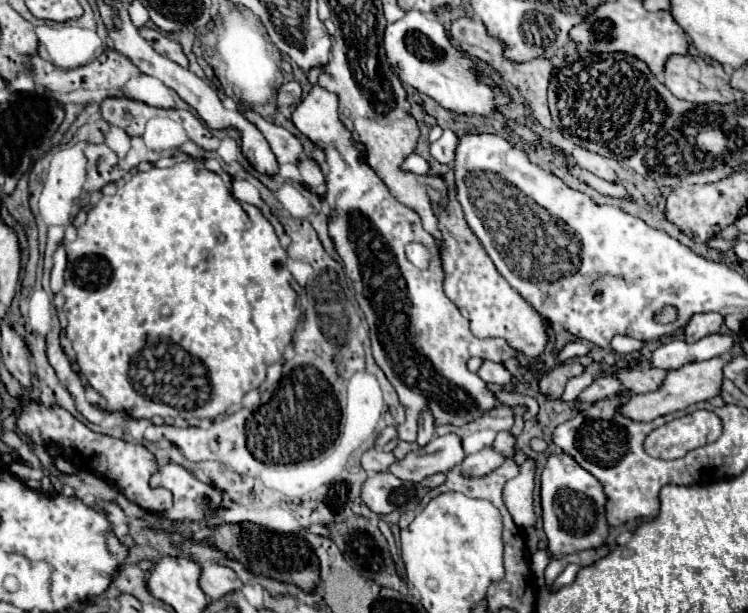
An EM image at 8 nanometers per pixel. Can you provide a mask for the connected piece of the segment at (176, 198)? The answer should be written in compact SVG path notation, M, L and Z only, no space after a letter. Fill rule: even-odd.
M188 160L182 164L174 164L172 168L156 168L152 166L148 172L136 172L130 182L126 182L114 196L102 196L96 206L88 212L88 220L76 228L78 238L66 244L68 252L68 270L66 270L66 286L62 294L66 296L64 312L68 318L66 336L72 340L76 350L78 366L90 382L104 398L105 410L126 411L132 418L152 418L152 416L184 416L188 418L218 418L226 412L228 406L242 402L248 390L260 388L266 380L266 370L274 362L282 360L284 348L292 340L292 332L298 324L300 312L296 308L296 290L292 288L292 274L286 268L288 254L280 246L278 236L272 224L264 218L262 212L258 216L250 216L242 204L232 196L232 190L222 182L216 172L206 170L200 162Z

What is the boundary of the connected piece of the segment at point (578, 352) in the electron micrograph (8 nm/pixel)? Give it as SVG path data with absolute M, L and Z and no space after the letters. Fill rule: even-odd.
M578 340L578 342L570 342L570 344L566 344L566 346L564 346L564 350L558 354L558 358L564 362L566 358L584 356L584 354L588 354L590 350L592 350L592 346L590 346L590 344L584 344L582 340Z

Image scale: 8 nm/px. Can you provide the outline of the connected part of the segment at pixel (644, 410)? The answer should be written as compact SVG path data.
M726 356L724 358L712 358L712 360L706 360L706 362L690 362L690 364L684 364L682 368L678 368L678 370L668 370L666 378L662 380L658 390L646 392L646 394L632 394L630 400L624 402L618 408L618 412L624 418L630 418L634 422L650 422L650 420L654 420L658 416L684 410L690 404L710 400L712 396L720 394L724 362L726 362Z

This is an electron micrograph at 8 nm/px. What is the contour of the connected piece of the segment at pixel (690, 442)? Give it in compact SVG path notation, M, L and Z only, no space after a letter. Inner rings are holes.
M704 414L704 418L676 418L664 424L662 432L664 434L658 434L658 428L652 430L644 440L644 448L654 458L674 460L698 446L718 440L720 418L716 418L716 414Z

